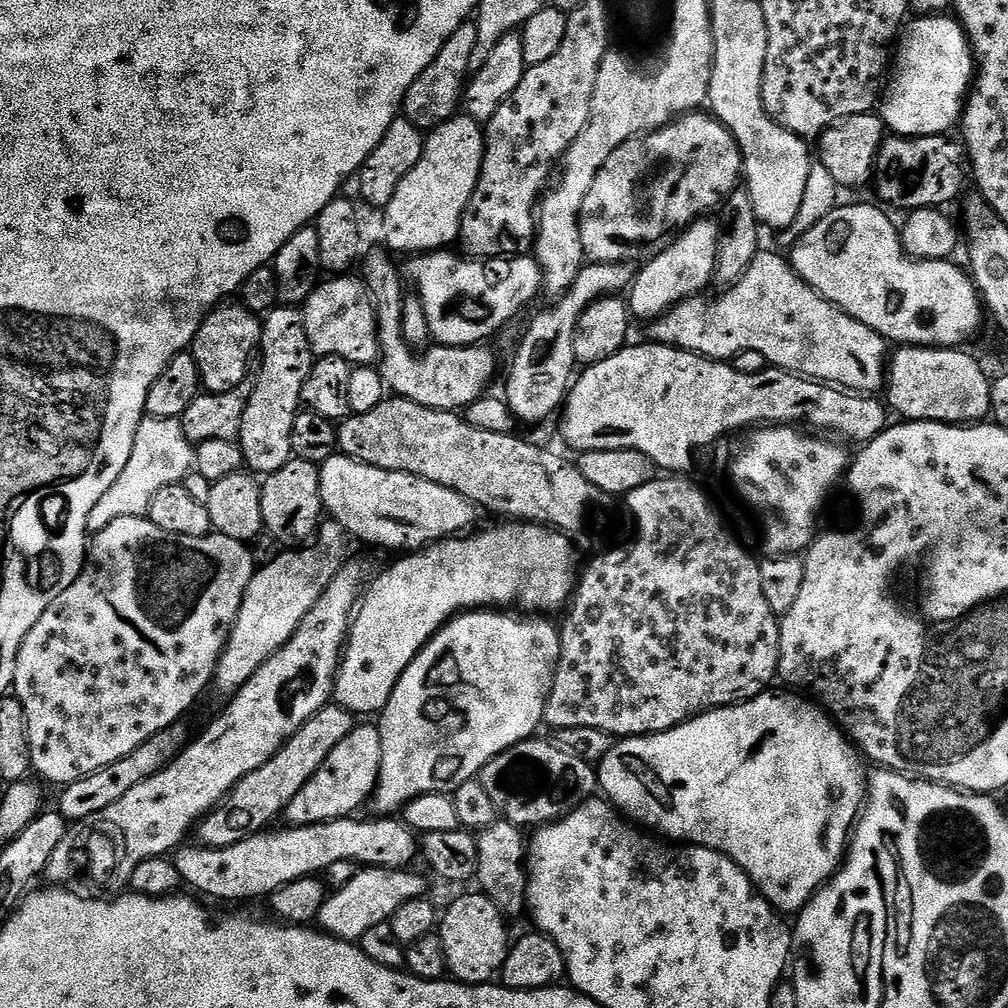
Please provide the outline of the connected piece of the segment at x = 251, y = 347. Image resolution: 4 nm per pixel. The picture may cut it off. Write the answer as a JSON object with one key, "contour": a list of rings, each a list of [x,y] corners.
{"contour":[[[239,302],[217,306],[204,317],[202,326],[191,342],[190,351],[198,362],[200,382],[204,392],[234,390],[243,380],[249,379],[248,363],[257,355],[260,336],[264,333],[261,317],[246,310]]]}

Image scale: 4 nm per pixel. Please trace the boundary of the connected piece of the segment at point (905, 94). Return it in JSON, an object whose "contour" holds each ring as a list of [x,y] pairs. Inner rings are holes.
{"contour":[[[924,14],[903,29],[894,52],[894,67],[878,105],[878,115],[889,133],[897,136],[939,136],[961,123],[968,93],[974,83],[974,57],[960,21],[948,14]]]}

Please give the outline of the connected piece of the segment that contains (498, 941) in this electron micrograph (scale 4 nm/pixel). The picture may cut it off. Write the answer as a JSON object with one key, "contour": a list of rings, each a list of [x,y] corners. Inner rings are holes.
{"contour":[[[473,890],[469,896],[460,896],[448,909],[443,909],[438,920],[438,934],[446,950],[448,971],[462,984],[487,984],[503,968],[510,939],[508,924],[500,907],[489,896]]]}

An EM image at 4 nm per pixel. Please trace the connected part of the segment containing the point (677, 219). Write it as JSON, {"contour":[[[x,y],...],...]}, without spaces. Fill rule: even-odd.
{"contour":[[[697,110],[691,114],[685,114],[673,120],[671,124],[667,124],[665,128],[637,136],[634,140],[627,140],[622,146],[618,146],[618,150],[614,150],[614,154],[610,154],[610,158],[606,158],[602,170],[594,178],[594,186],[590,186],[590,194],[586,194],[586,202],[582,202],[580,211],[582,246],[584,255],[589,261],[598,264],[623,264],[629,259],[628,255],[632,252],[632,244],[638,243],[639,240],[644,244],[656,244],[667,232],[677,231],[676,233],[679,233],[681,230],[687,229],[693,222],[712,214],[716,207],[717,211],[727,201],[730,193],[736,191],[742,180],[744,157],[740,155],[740,148],[736,145],[736,139],[732,137],[731,132],[715,116],[711,114],[703,116],[702,113],[703,111]]]}

